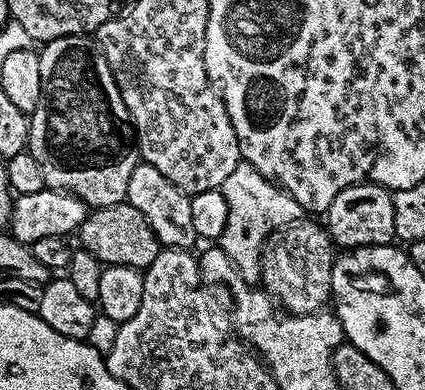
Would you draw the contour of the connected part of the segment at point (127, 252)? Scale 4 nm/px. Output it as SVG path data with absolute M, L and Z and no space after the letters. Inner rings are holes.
M126 202L88 211L85 222L81 222L79 227L77 239L86 252L93 254L93 258L97 258L104 266L116 264L145 270L161 251L161 245L153 226L145 222L145 214L141 214L137 206Z

